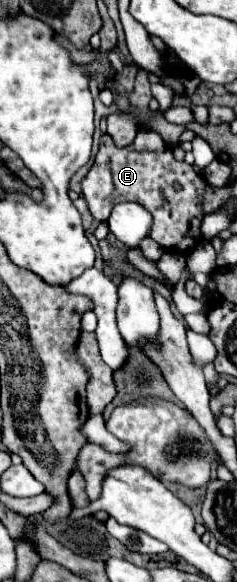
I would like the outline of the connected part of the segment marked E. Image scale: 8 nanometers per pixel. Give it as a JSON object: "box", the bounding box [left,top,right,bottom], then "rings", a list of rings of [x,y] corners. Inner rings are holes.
{"box":[82,130,204,254],"rings":[[[140,130],[136,140],[126,148],[114,146],[114,140],[104,134],[100,138],[96,160],[82,180],[82,192],[88,202],[88,210],[98,222],[108,220],[116,202],[138,202],[152,214],[152,228],[148,236],[162,248],[176,248],[182,254],[190,252],[200,238],[200,224],[204,216],[200,208],[200,196],[204,194],[204,186],[204,178],[196,174],[190,164],[176,162],[172,150],[166,148],[164,140],[154,130]],[[176,184],[182,188],[176,190]]]}

